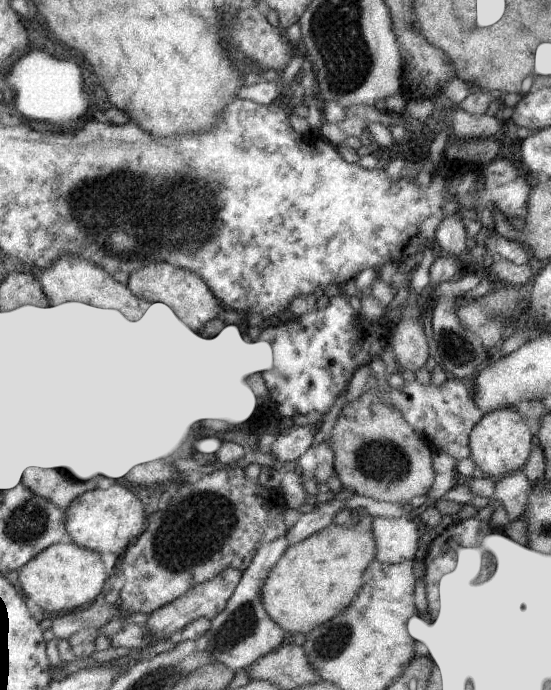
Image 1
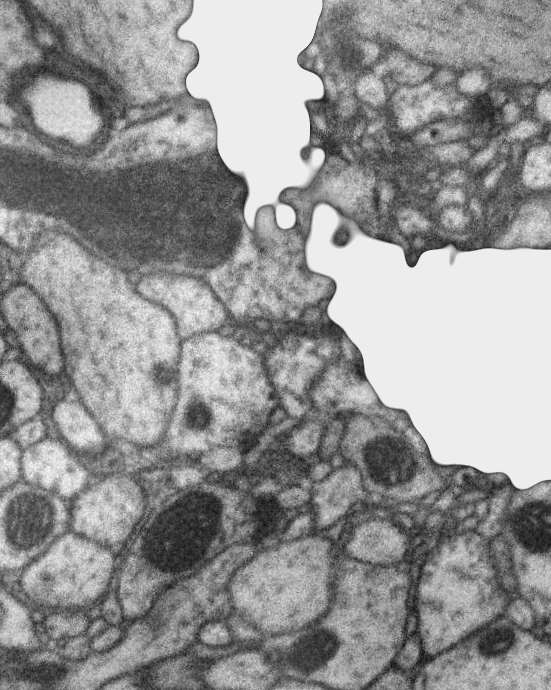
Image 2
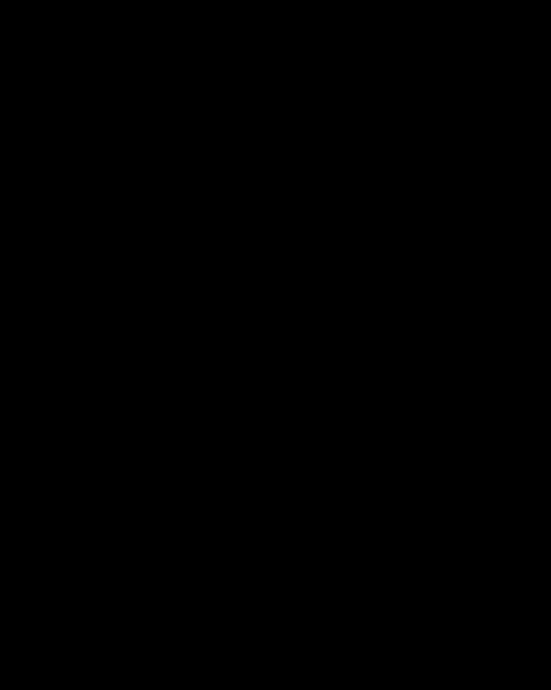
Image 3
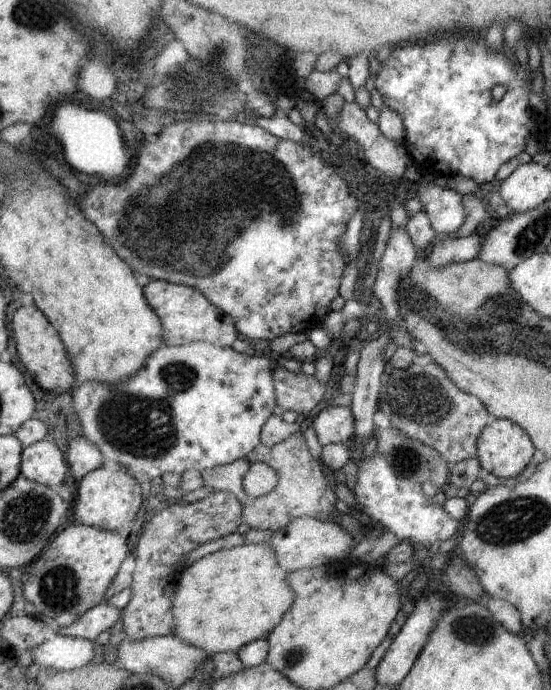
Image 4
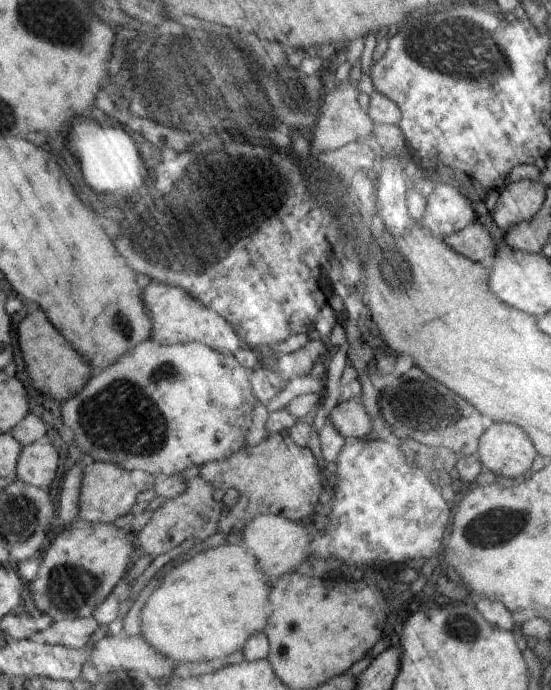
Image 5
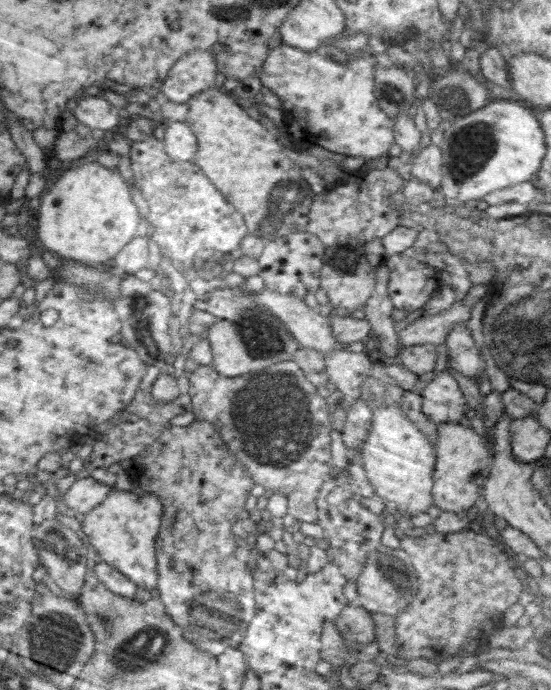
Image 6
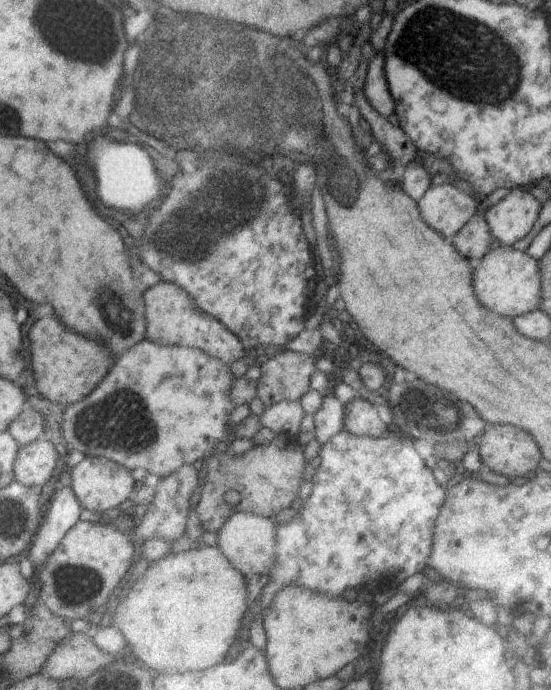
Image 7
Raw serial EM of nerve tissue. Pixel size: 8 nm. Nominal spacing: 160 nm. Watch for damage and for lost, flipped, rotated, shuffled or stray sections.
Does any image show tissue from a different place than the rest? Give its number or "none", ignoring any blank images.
6

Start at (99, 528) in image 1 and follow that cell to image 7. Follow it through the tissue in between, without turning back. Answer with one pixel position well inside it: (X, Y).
(99, 485)

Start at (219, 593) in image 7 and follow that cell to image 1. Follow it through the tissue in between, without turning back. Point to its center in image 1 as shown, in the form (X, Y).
(312, 581)

